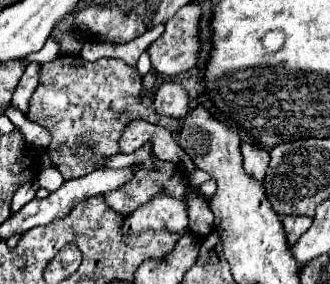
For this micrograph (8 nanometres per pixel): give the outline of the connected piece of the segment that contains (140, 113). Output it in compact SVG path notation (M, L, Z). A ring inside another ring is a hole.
M59 56L41 66L39 86L29 100L29 120L49 128L53 140L47 154L53 166L65 180L79 178L99 168L103 156L119 152L119 136L129 120L145 118L153 124L169 128L173 134L179 130L179 120L159 116L153 108L151 92L139 100L141 78L135 68L129 68L123 60L101 58L85 62L79 56Z

